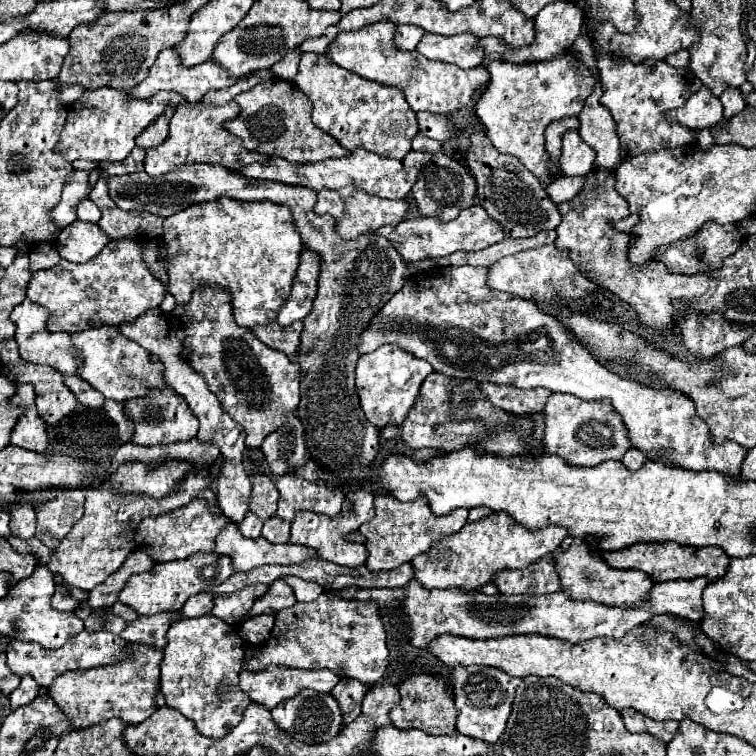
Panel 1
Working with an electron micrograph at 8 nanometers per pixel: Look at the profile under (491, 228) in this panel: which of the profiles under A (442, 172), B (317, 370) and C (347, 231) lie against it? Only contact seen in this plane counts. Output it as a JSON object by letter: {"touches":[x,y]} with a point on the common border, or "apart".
{"A":{"touches":[441,219]},"B":{"touches":[393,246]},"C":{"touches":[391,226]}}

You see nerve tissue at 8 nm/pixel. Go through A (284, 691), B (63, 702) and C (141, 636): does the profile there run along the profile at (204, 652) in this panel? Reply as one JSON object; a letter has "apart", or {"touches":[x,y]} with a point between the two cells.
{"A":{"touches":[241,688]},"B":{"touches":[160,668]},"C":{"touches":[165,636]}}

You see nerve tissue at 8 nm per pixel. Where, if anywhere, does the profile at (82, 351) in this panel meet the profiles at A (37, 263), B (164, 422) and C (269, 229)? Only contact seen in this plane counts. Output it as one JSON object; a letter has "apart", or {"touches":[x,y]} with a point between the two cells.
{"A":"apart","B":{"touches":[145,393]},"C":"apart"}

